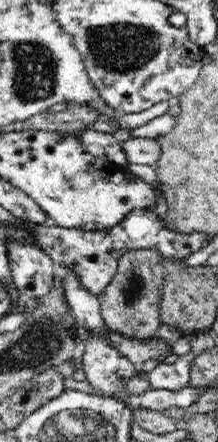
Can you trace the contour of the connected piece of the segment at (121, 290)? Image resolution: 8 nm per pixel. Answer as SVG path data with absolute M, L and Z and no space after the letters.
M155 251L130 252L118 260L117 274L99 299L101 315L115 336L142 344L150 344L157 338L159 327L163 324L158 303L163 276L166 276L164 261Z

